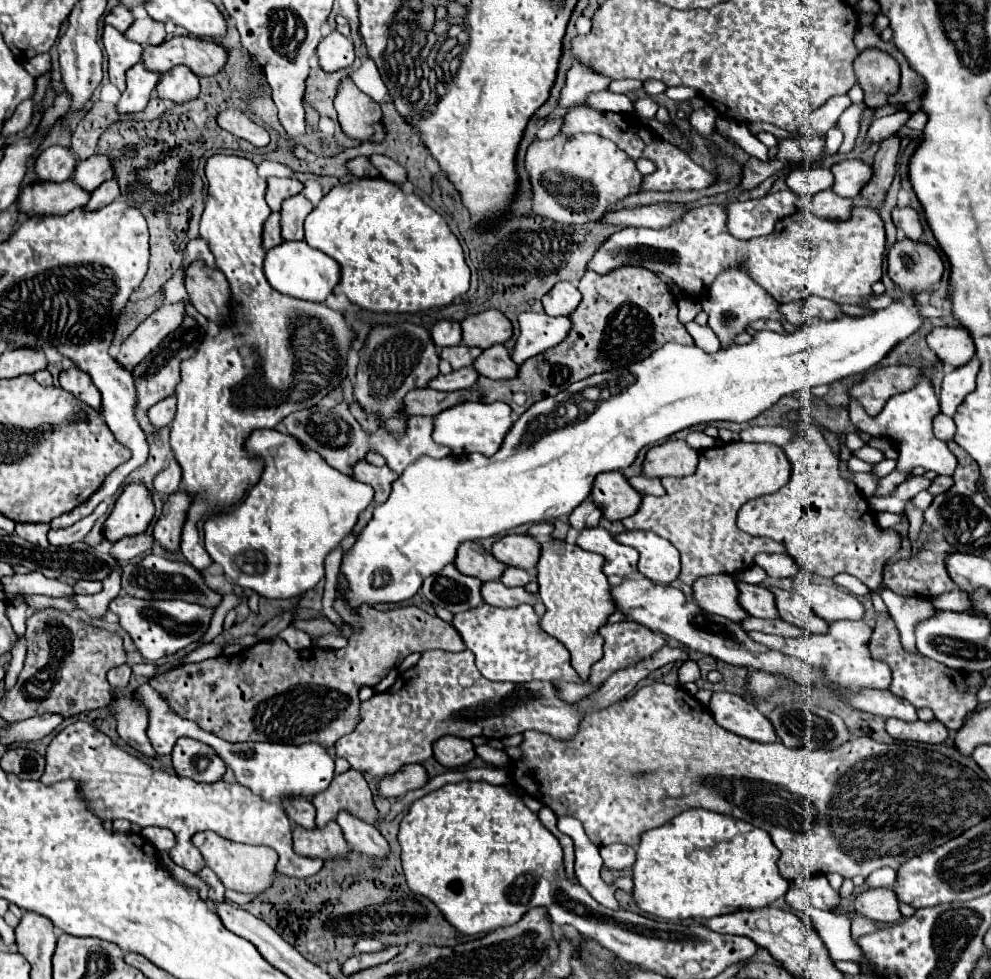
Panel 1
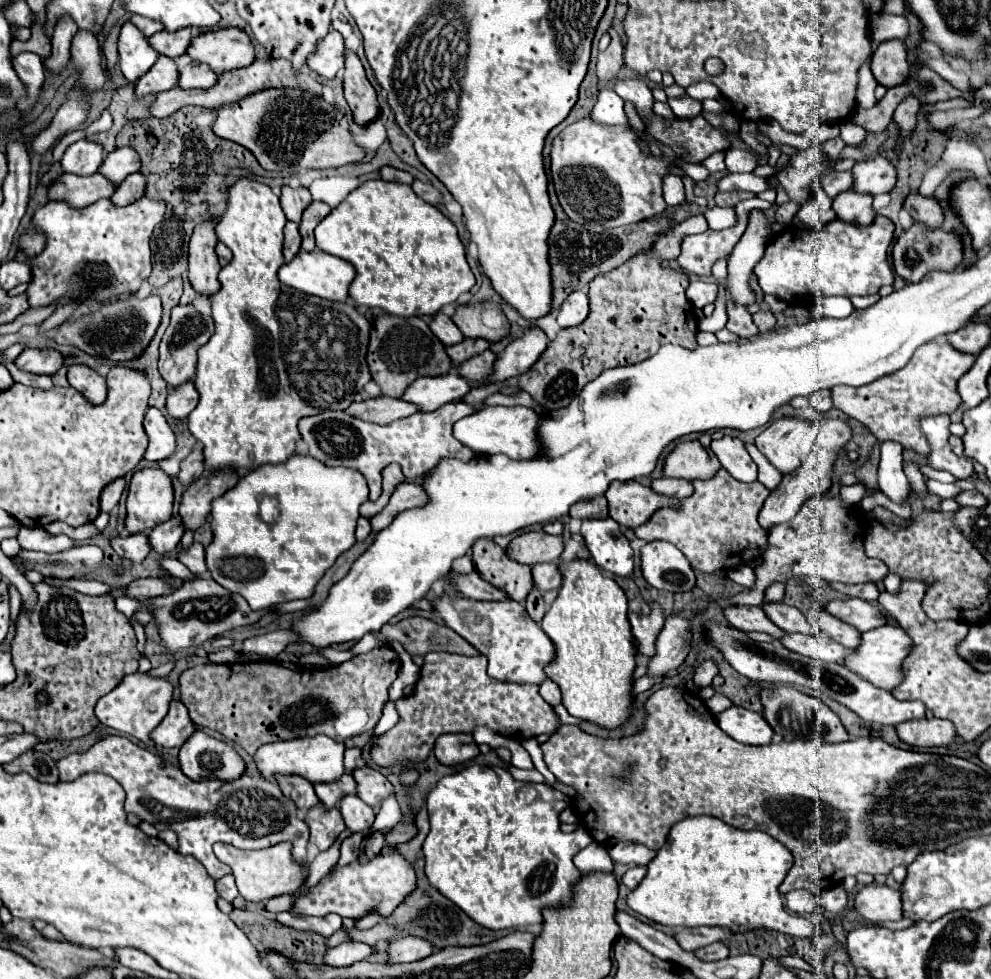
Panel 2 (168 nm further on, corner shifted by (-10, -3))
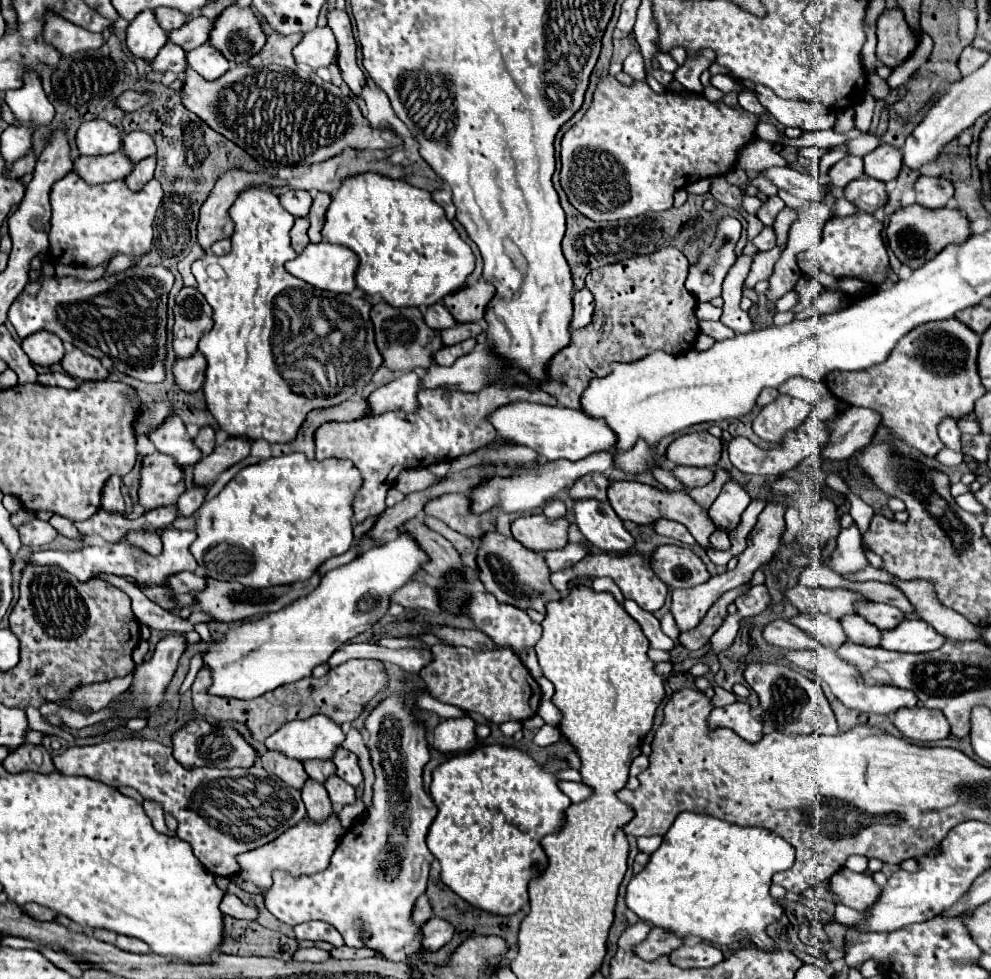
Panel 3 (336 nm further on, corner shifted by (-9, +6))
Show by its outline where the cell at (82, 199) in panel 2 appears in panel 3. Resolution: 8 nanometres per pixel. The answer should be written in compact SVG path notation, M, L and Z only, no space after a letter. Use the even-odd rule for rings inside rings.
M123 150L105 156L79 156L73 166L73 170L79 172L79 176L87 184L105 184L105 182L121 180L133 168L135 164L127 158Z

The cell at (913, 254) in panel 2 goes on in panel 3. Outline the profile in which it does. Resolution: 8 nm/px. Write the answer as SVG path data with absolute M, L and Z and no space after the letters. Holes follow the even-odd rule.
M913 204L913 206L897 210L891 216L889 226L887 226L889 248L903 264L907 264L911 268L923 266L925 262L935 258L947 244L957 242L957 240L967 240L967 236L971 236L969 220L967 220L967 216L961 214L961 210L957 210L953 206L929 210L929 208L923 208L919 204Z

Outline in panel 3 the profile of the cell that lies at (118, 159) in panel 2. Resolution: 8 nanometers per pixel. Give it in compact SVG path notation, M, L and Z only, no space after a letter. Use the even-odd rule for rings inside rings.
M131 132L131 134L125 134L123 136L123 150L127 152L127 156L133 162L139 162L139 160L143 160L147 156L153 156L157 152L155 142L153 142L151 134L147 134L147 132Z

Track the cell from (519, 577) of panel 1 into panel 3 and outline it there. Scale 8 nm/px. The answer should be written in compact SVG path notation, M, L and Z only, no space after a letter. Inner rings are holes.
M569 542L565 548L549 550L543 556L545 556L545 562L551 568L551 572L557 572L557 570L563 570L563 568L571 568L573 564L577 564L587 554L589 554L589 548L585 544Z

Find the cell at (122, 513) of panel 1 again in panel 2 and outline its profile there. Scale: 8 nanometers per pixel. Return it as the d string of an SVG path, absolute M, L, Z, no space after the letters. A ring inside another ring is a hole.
M140 469L132 475L126 499L128 533L148 533L172 517L172 481L160 469Z

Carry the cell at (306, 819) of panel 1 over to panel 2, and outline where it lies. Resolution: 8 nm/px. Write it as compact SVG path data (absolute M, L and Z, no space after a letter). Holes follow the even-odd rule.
M280 777L278 785L282 793L296 803L298 809L312 809L320 803L314 785L310 781L304 781L304 777Z

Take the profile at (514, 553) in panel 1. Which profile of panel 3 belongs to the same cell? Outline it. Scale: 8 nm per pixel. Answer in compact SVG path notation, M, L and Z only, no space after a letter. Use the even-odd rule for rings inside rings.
M545 514L521 516L511 524L513 538L535 552L557 550L567 544L567 520L549 520Z

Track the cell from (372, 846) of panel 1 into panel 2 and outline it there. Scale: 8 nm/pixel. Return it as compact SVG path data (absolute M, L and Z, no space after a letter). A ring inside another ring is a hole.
M348 795L340 801L340 813L346 821L348 831L366 831L366 825L374 823L374 809L368 807L360 797Z

